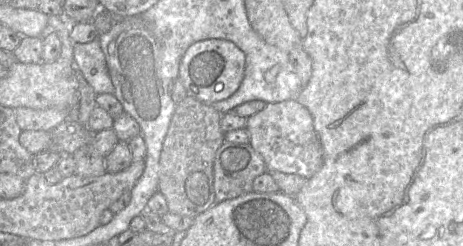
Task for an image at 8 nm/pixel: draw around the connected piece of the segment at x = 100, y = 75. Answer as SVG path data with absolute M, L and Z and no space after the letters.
M99 39L89 43L75 43L73 58L84 79L96 94L113 94L114 86Z

